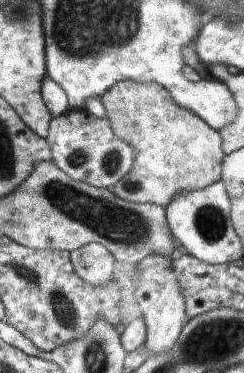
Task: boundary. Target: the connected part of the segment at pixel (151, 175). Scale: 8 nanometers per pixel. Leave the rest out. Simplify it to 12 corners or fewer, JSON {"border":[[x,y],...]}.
{"border":[[156,82],[100,99],[137,148],[119,197],[165,208],[221,179],[221,132]]}

